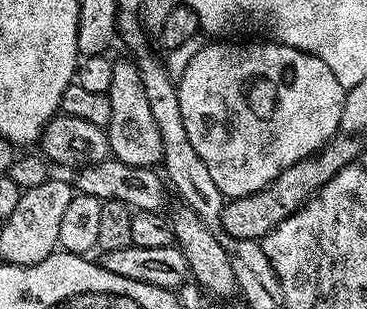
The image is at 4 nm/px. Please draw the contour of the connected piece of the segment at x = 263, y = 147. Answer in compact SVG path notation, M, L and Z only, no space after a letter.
M205 43L202 49L188 63L182 77L175 82L179 95L179 111L183 111L183 124L187 127L187 135L191 138L191 144L195 147L199 159L207 166L211 179L215 179L215 187L227 199L251 195L267 183L271 183L284 169L291 167L291 163L299 163L299 159L307 159L312 153L323 148L331 135L335 135L335 127L339 127L339 115L343 115L343 103L345 102L346 89L341 86L339 79L323 63L323 59L307 55L295 47L287 47L280 43L268 43L269 45L211 45Z

